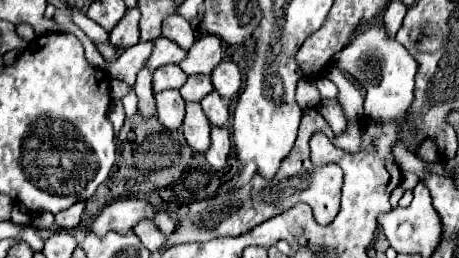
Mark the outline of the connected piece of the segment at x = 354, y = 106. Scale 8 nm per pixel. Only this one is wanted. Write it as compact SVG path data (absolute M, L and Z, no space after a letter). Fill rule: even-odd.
M331 68L327 74L338 88L337 100L341 104L348 122L355 123L363 115L364 95L357 86L346 79L338 68Z

